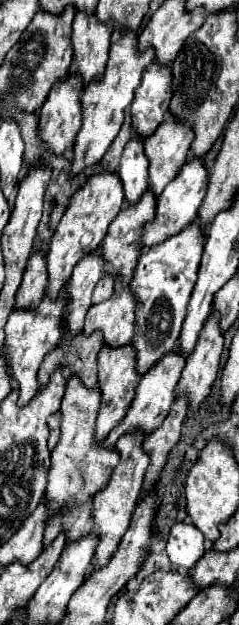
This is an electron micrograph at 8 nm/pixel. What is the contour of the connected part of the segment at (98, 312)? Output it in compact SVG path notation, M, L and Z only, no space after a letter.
M116 281L114 295L90 307L84 323L84 333L100 329L108 345L128 345L134 335L136 307L138 299L130 291L130 285L122 285L122 281Z

